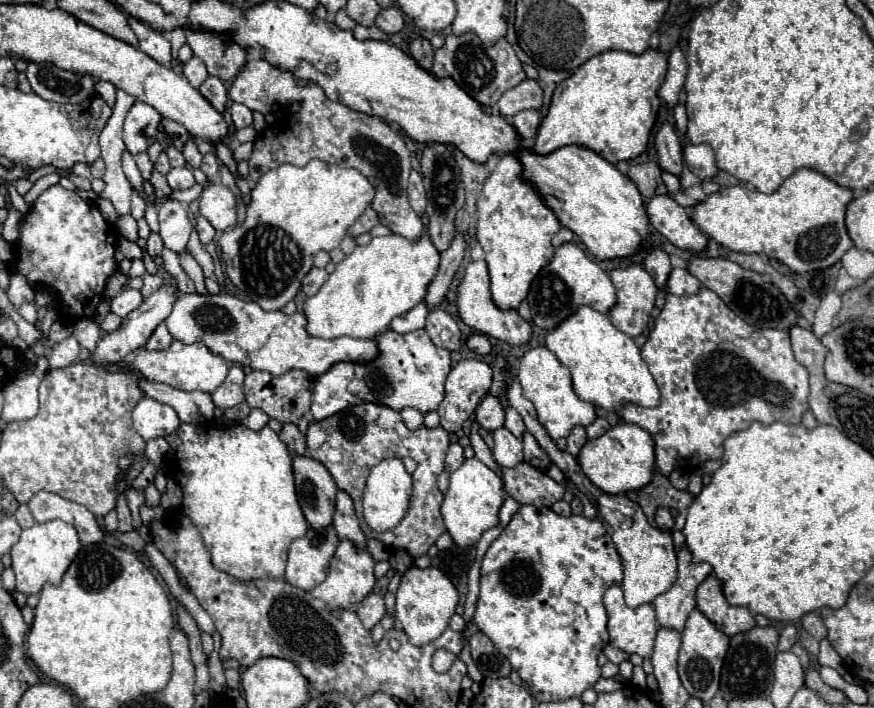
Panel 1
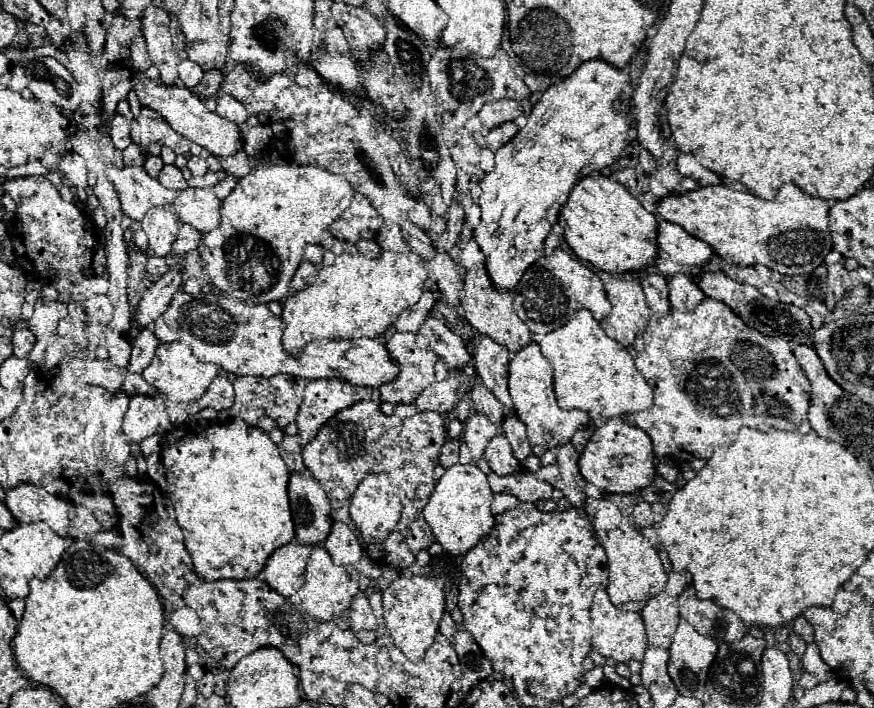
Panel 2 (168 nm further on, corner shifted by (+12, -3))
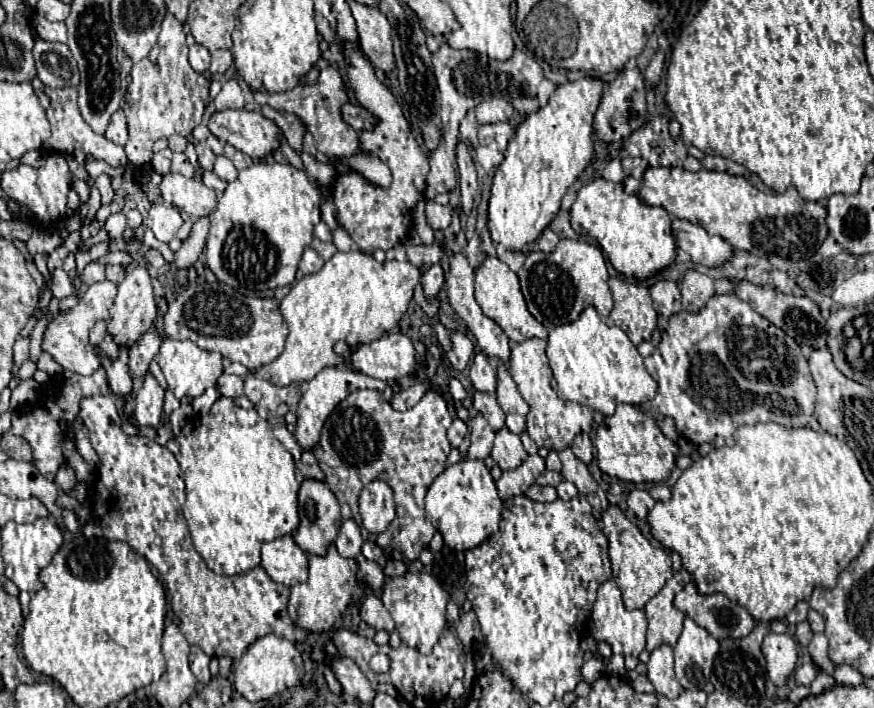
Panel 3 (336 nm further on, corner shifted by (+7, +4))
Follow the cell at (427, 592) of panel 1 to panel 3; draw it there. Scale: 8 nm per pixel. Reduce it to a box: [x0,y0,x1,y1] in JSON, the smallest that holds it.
[381,572,449,654]

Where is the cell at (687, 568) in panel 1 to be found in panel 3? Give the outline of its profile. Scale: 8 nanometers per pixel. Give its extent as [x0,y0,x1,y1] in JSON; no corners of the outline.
[645,570,691,652]

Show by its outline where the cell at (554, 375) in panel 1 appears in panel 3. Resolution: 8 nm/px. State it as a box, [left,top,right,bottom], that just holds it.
[509,338,593,450]

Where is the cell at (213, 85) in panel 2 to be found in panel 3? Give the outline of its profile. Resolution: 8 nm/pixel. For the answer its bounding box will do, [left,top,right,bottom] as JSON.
[209,48,233,76]

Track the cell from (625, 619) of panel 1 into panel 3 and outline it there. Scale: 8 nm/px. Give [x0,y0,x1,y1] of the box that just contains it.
[591,580,647,656]

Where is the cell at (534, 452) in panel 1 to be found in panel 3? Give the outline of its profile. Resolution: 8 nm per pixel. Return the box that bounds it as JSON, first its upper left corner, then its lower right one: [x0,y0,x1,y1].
[497,360,529,434]

